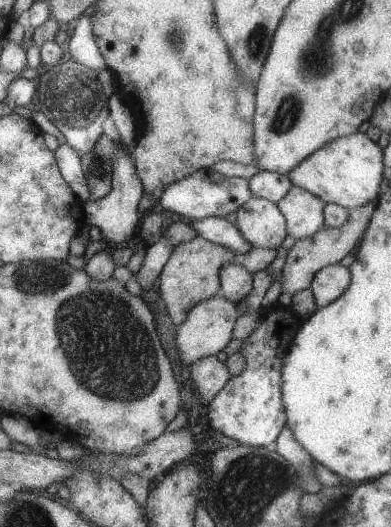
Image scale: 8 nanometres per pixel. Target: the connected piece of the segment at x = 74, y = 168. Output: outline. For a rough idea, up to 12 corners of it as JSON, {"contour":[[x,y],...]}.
{"contour":[[67,143],[55,150],[62,177],[82,203],[90,201],[80,154]]}

